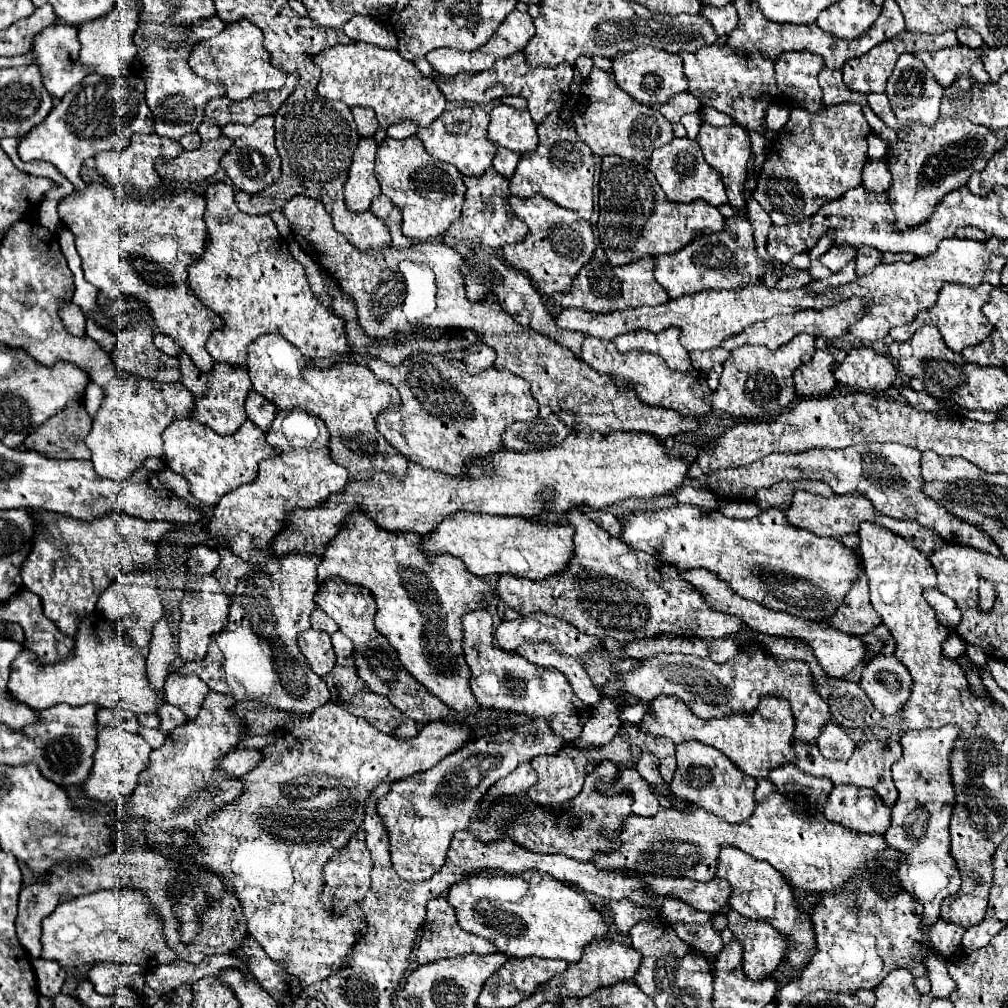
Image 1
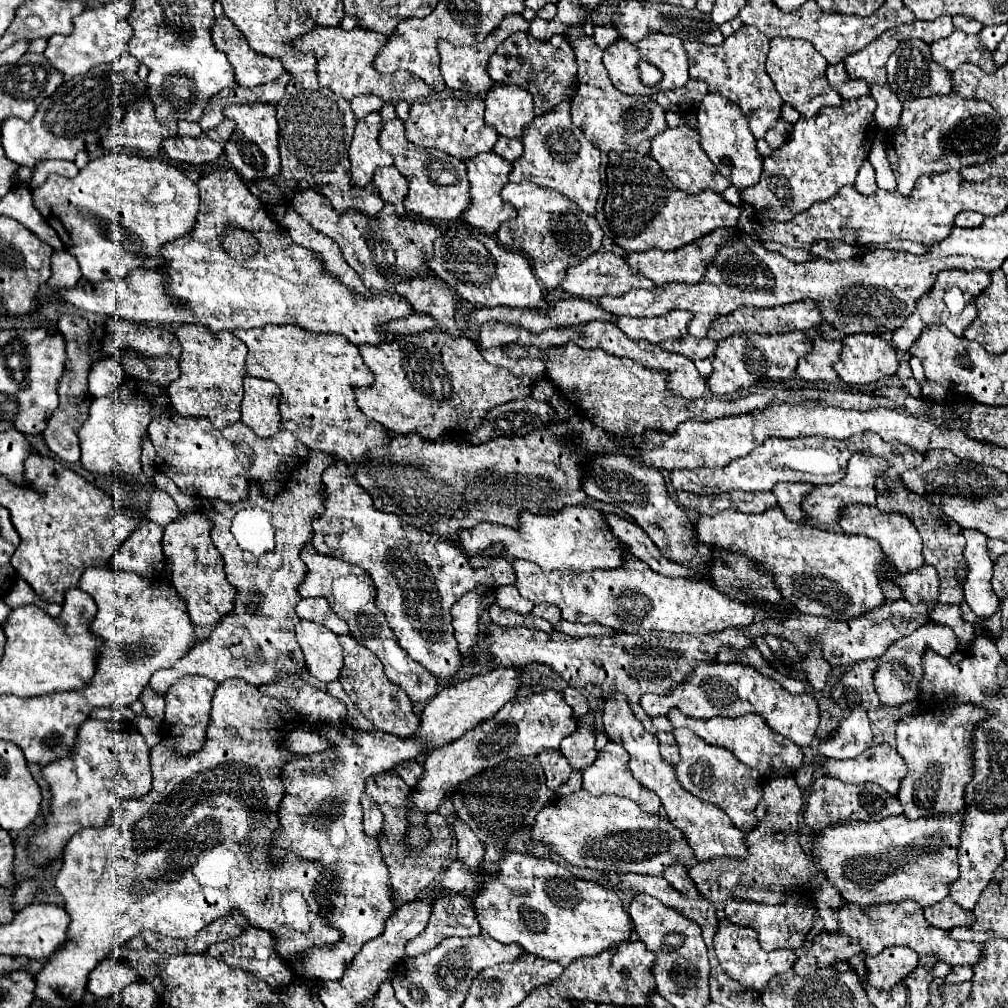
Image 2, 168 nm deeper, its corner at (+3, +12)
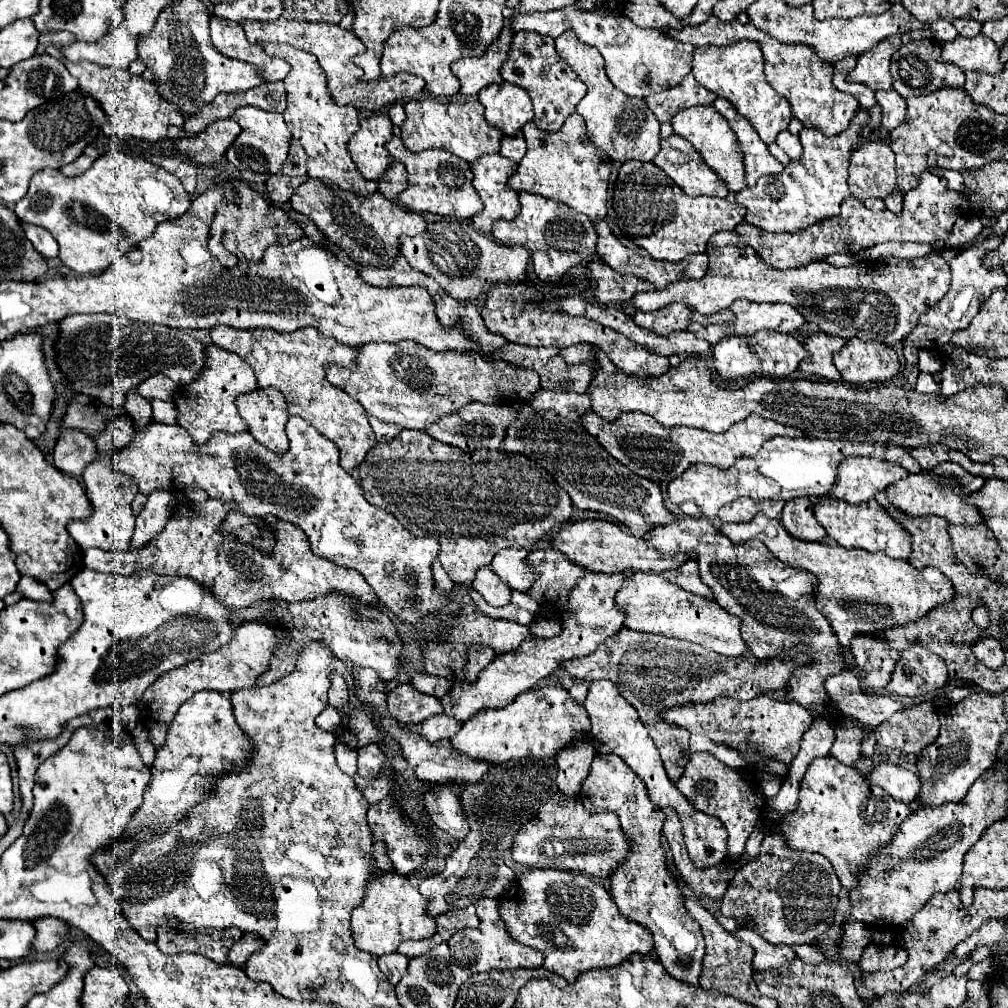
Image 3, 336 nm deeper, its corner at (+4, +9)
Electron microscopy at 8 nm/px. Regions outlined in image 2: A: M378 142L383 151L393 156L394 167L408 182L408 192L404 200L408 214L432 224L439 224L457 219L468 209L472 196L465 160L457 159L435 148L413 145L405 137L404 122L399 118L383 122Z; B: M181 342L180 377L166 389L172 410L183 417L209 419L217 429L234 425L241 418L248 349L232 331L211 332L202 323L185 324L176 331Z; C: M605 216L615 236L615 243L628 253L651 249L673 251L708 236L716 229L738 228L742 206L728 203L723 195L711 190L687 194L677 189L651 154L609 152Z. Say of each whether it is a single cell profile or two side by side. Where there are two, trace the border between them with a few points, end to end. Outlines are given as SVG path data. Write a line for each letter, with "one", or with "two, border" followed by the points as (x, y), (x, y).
A: one
B: one
C: one

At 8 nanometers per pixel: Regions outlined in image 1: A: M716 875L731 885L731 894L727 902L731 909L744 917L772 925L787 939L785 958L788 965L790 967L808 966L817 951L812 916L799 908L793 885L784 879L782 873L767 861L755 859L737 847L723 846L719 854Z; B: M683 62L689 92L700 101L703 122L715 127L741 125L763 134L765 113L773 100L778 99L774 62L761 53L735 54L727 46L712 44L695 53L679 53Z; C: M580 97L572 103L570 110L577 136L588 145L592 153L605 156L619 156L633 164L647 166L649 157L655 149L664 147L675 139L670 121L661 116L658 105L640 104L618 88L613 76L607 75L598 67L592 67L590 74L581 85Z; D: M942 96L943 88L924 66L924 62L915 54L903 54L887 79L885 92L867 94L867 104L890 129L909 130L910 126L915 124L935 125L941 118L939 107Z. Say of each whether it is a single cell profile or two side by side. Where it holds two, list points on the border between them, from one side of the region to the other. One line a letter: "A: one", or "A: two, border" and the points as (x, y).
A: one
B: two, border (703, 107), (713, 107), (725, 112), (737, 123)
C: one
D: two, border (885, 92), (892, 111), (899, 129)

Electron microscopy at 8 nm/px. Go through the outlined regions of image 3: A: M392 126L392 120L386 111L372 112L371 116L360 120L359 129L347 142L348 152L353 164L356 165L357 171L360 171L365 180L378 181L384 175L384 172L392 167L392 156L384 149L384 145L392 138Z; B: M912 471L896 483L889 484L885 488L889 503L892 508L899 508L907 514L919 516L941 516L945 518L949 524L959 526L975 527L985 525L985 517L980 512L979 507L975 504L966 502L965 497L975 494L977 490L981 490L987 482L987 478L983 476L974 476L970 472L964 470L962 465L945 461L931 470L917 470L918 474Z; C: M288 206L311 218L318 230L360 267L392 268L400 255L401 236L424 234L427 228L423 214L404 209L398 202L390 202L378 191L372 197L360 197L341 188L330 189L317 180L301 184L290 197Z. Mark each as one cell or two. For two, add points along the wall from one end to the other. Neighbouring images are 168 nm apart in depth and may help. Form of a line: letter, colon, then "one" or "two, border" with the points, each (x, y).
A: one
B: one
C: one

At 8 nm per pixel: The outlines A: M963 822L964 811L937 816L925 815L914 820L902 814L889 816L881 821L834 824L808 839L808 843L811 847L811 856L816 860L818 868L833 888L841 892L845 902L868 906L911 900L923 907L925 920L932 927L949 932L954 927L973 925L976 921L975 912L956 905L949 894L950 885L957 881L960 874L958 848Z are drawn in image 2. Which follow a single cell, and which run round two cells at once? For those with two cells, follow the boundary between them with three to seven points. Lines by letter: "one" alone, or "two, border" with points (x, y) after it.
A: two, border (949, 896), (945, 896), (941, 900), (923, 908)

